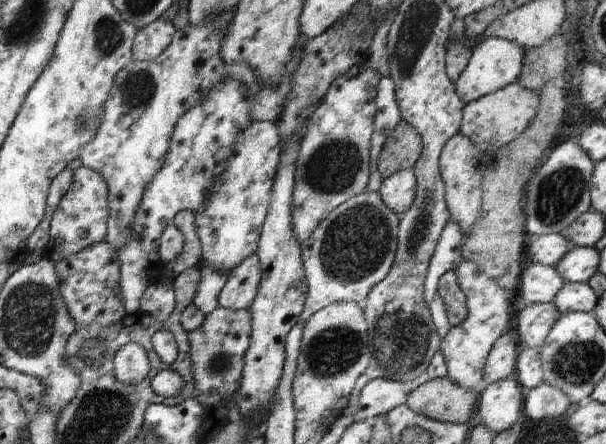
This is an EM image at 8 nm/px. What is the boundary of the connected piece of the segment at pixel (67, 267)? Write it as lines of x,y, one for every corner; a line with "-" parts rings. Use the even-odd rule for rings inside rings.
103,240
74,255
68,256
66,259
55,260
55,264
56,273
58,274
59,293
64,298
69,314
76,322
76,329
93,323
103,326
115,324
127,314
120,287
119,257
111,244

